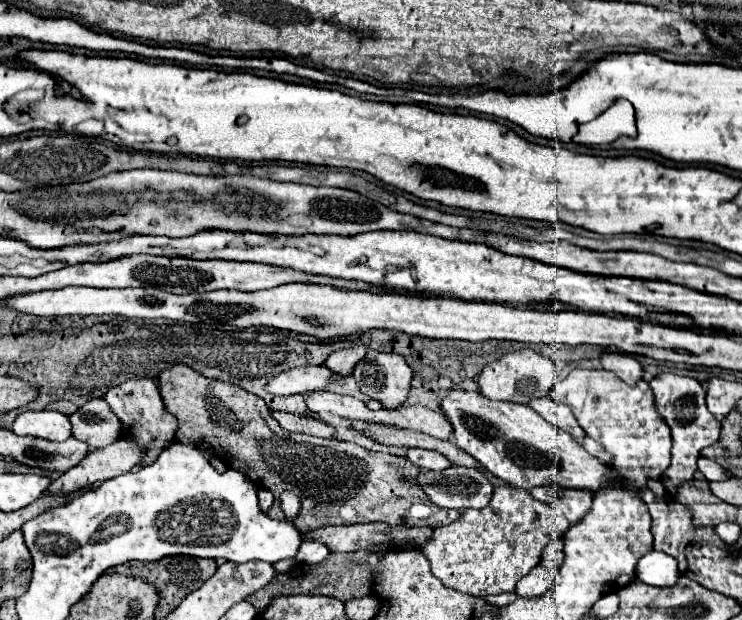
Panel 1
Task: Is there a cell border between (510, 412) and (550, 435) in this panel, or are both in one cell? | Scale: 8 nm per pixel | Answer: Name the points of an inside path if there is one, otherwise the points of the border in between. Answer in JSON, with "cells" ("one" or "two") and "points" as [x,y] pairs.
{"cells":"one","points":[[530,427]]}

